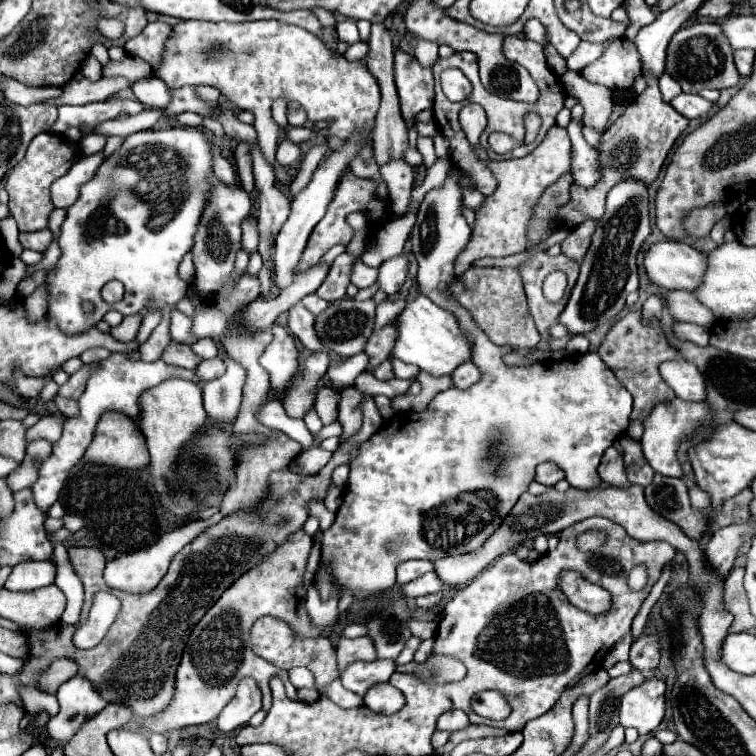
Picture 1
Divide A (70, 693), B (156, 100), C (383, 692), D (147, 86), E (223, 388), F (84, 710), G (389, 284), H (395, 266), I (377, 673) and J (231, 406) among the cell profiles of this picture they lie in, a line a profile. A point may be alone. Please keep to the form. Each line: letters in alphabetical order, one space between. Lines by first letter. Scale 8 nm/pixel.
A F
B D
C
E J
G H
I

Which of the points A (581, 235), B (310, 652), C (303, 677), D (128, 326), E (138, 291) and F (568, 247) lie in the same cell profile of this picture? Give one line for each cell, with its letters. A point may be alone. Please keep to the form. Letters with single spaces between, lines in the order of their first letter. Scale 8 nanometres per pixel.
A F
B
C
D
E

